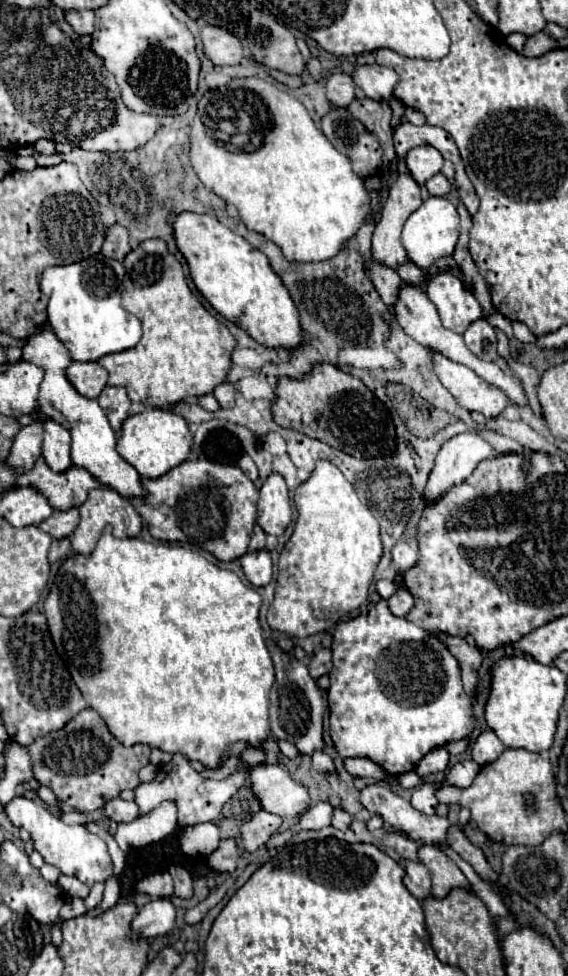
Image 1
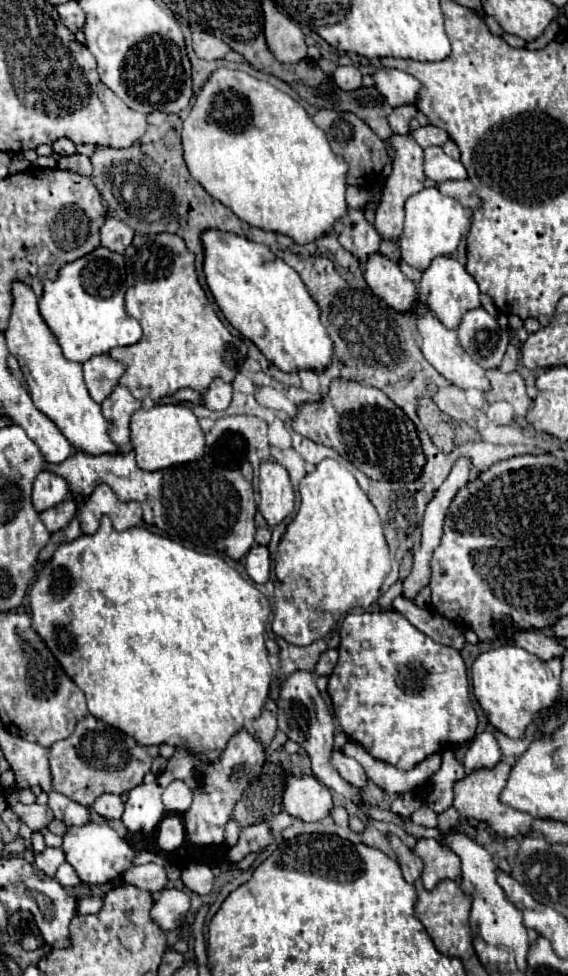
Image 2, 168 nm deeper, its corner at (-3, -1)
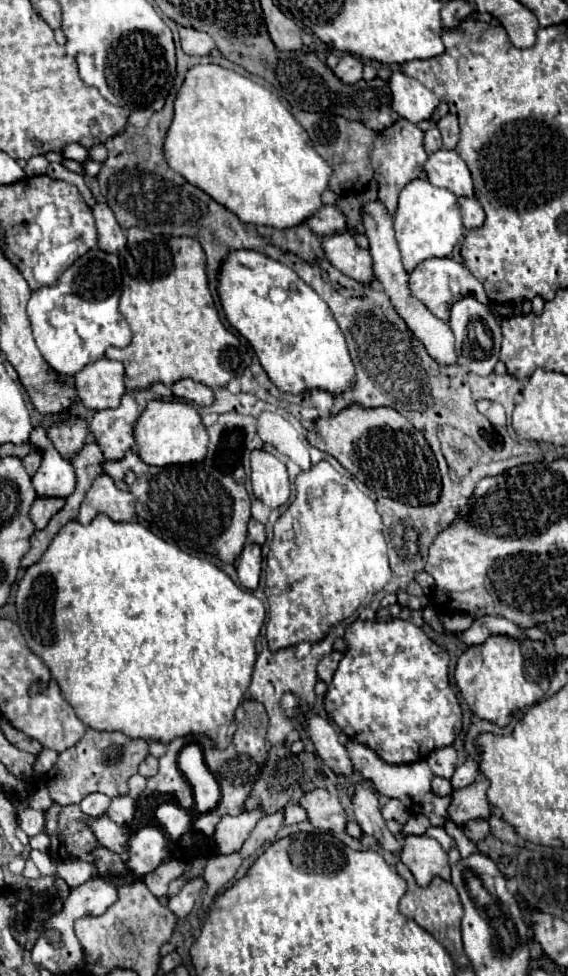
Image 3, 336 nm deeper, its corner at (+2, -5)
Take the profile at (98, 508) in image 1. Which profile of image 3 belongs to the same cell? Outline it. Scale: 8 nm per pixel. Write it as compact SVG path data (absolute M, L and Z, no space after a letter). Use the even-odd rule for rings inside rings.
M101 474L93 480L81 502L77 520L81 524L89 524L101 512L115 522L129 522L135 518L135 496L119 490L107 474Z

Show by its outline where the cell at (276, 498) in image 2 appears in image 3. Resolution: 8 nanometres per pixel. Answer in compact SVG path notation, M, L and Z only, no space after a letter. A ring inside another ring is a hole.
M265 450L251 452L251 484L255 496L269 508L285 504L292 494L287 466Z

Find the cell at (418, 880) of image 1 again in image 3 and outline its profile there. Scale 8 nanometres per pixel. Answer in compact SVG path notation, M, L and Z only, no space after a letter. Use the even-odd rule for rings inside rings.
M357 786L353 796L351 796L351 804L353 804L355 820L361 826L361 830L365 834L375 836L385 850L399 854L401 852L401 840L397 836L393 836L385 826L385 820L381 816L381 808L379 808L381 806L379 794L373 788Z

